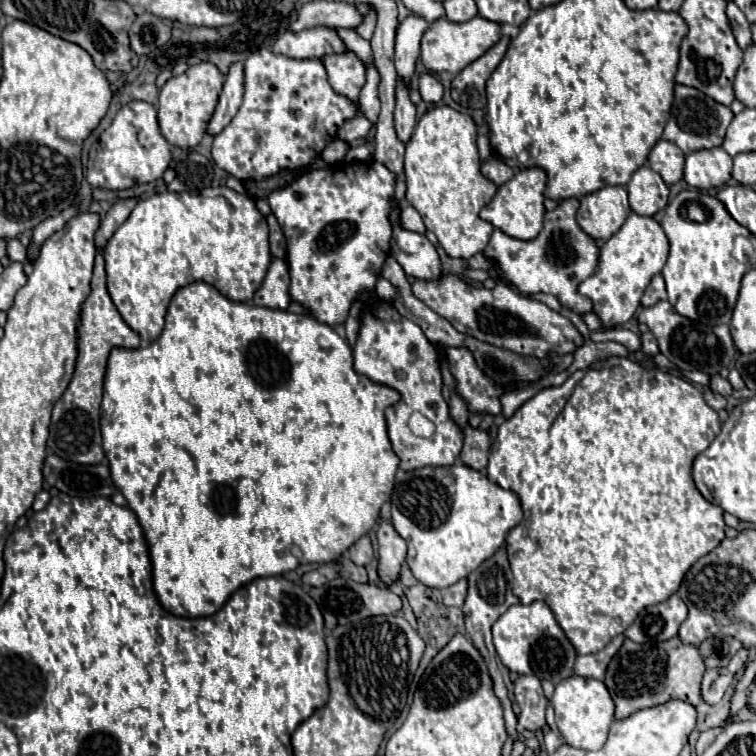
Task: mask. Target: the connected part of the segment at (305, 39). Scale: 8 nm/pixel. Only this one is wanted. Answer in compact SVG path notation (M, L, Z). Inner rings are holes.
M317 26L311 30L301 30L301 32L291 32L287 30L275 44L273 52L283 54L287 58L323 58L325 54L333 52L345 52L345 44L337 36L335 30Z

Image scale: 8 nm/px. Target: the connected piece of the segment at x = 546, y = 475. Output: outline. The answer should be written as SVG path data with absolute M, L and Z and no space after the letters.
M611 356L597 360L589 370L577 370L560 386L543 388L533 398L529 398L511 418L507 418L497 432L495 442L489 450L487 476L491 482L519 496L523 508L523 522L513 528L505 540L507 558L513 572L513 594L519 596L523 604L543 600L555 614L559 626L575 646L577 654L593 654L603 650L613 636L623 634L637 614L651 606L667 600L679 590L685 572L705 554L709 554L725 538L723 510L707 502L697 490L691 478L691 464L699 452L703 452L721 430L721 420L713 408L707 406L699 388L681 376L663 372L659 368L649 370L627 356Z

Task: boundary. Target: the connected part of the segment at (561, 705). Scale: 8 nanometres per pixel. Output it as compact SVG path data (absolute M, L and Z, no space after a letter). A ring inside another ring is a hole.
M571 676L567 680L561 680L555 686L551 706L555 710L557 728L563 734L567 744L571 744L573 748L583 748L583 750L599 750L605 744L609 726L615 720L613 718L615 704L609 696L609 690L605 688L601 680L583 678L583 676Z

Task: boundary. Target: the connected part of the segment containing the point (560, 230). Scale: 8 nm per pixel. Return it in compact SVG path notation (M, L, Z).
M563 200L555 210L545 214L543 230L533 240L517 240L501 230L495 230L487 248L485 256L495 260L495 264L501 268L503 276L525 296L545 292L559 298L561 304L565 304L571 312L589 312L591 300L577 294L577 286L589 278L597 270L597 258L599 248L595 246L593 238L589 238L581 228L577 226L575 212L579 208L579 200Z

